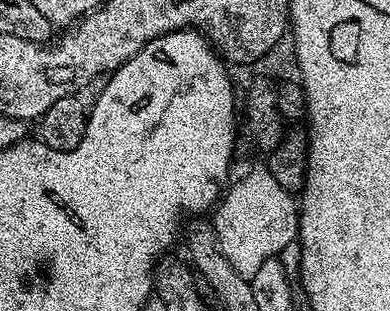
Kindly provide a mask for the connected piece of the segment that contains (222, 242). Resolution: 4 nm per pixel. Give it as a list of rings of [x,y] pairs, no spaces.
[[[266,167],[248,170],[232,185],[223,192],[216,206],[212,228],[218,236],[218,250],[224,259],[232,263],[241,277],[249,279],[260,271],[260,266],[268,259],[284,254],[282,252],[290,244],[295,244],[300,205],[295,194],[284,191]]]

